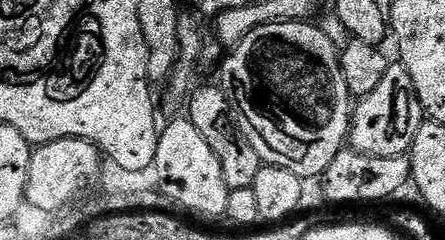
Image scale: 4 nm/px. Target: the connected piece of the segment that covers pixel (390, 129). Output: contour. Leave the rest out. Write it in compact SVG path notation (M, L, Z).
M399 63L389 64L386 75L382 75L382 83L370 91L370 95L359 98L352 111L350 126L351 148L366 155L379 157L402 157L411 150L414 135L418 135L418 127L424 124L426 114L418 99L418 91L414 89L414 79L410 79L410 71Z

